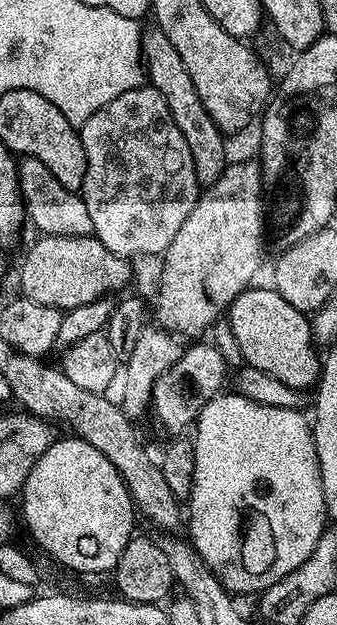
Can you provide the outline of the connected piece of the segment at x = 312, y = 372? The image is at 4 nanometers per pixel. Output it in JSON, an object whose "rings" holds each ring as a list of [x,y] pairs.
{"rings":[[[273,287],[247,288],[232,303],[225,320],[231,325],[235,345],[241,347],[241,355],[247,365],[257,367],[273,379],[281,379],[286,386],[307,391],[318,382],[321,353],[317,348],[308,314],[297,311]]]}

